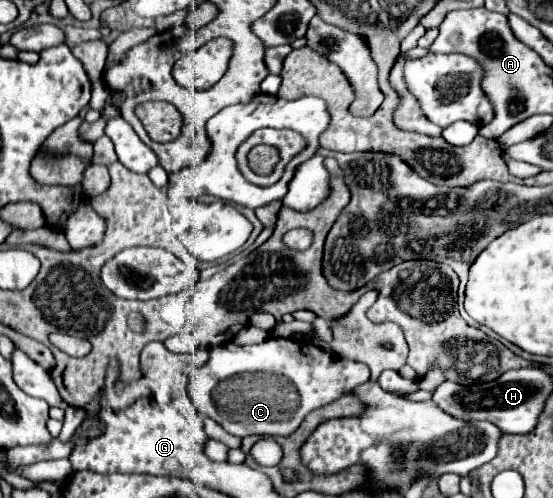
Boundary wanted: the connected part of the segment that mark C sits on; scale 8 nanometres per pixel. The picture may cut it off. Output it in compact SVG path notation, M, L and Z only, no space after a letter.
M272 337L258 345L212 347L208 363L190 375L188 389L198 413L214 419L232 435L288 437L310 411L352 393L368 379L370 369L364 363L330 355L310 341Z

